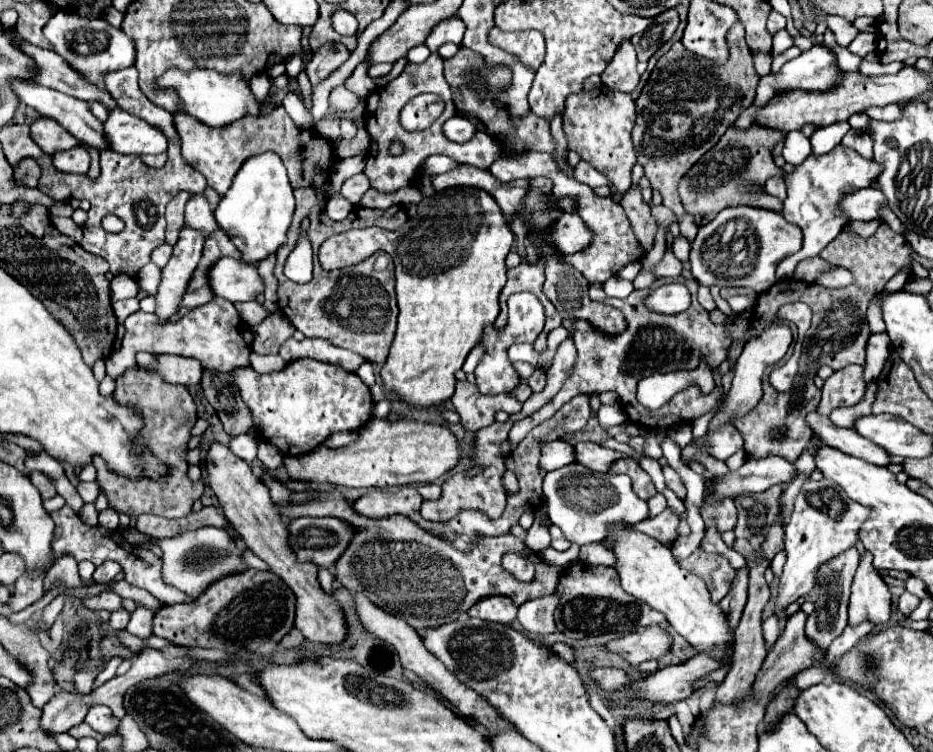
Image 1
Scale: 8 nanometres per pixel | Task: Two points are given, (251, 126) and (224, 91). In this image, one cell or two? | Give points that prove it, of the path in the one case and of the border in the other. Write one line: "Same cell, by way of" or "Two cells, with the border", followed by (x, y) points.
Two cells, with the border (176, 112), (191, 115), (193, 118), (198, 119), (198, 121), (208, 125), (208, 127), (224, 128), (247, 116), (261, 116), (261, 114), (267, 111)

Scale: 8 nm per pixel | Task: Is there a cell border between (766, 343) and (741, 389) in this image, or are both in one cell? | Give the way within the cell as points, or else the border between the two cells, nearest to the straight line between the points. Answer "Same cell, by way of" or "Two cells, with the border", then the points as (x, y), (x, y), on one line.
Same cell, by way of (750, 364)

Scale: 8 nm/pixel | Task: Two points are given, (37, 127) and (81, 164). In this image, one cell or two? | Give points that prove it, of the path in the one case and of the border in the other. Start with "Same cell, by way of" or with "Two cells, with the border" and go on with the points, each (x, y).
Two cells, with the border (52, 156), (54, 156), (56, 153), (59, 153), (60, 151), (69, 151), (70, 149), (73, 149), (74, 147), (81, 145)

